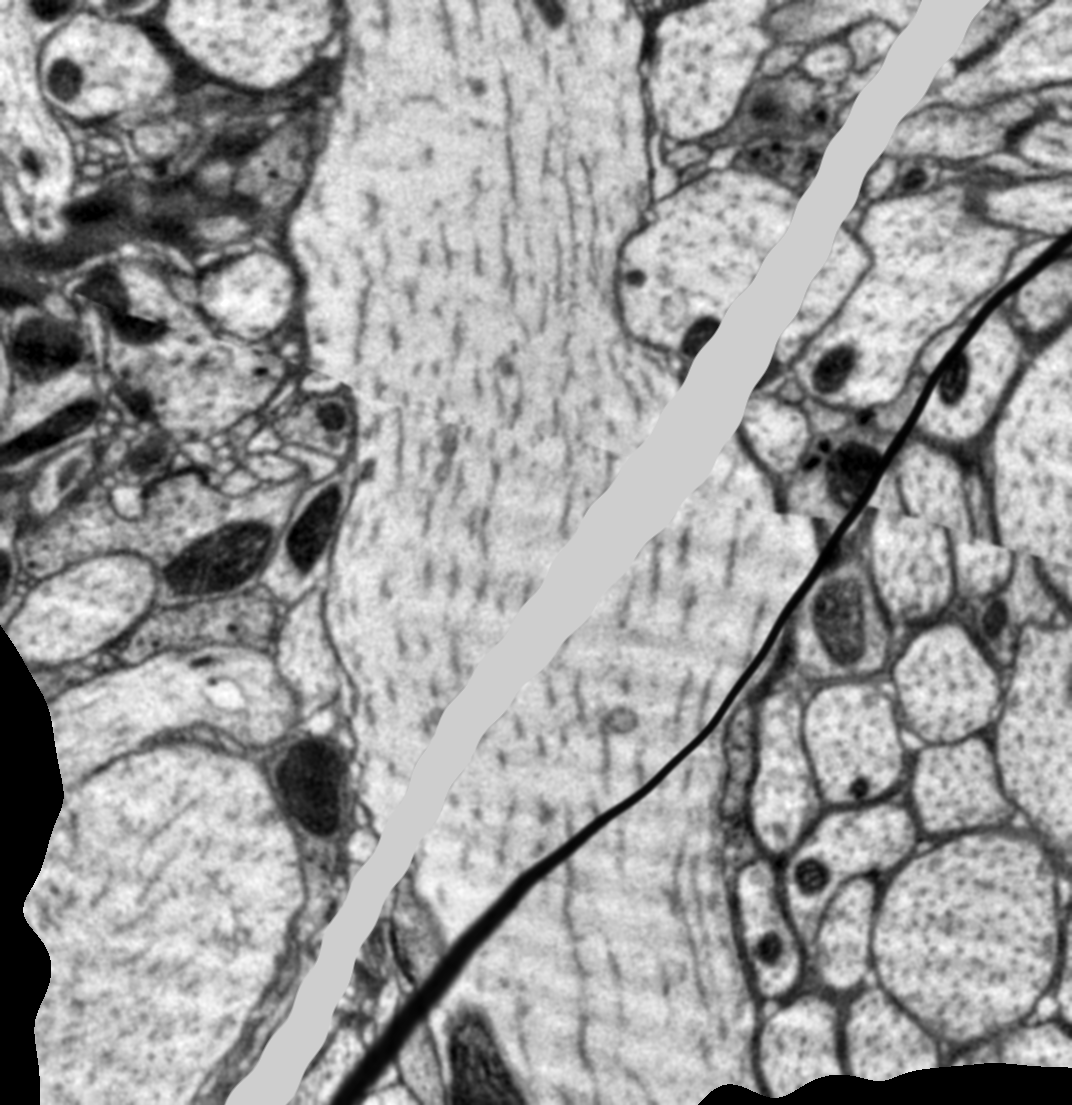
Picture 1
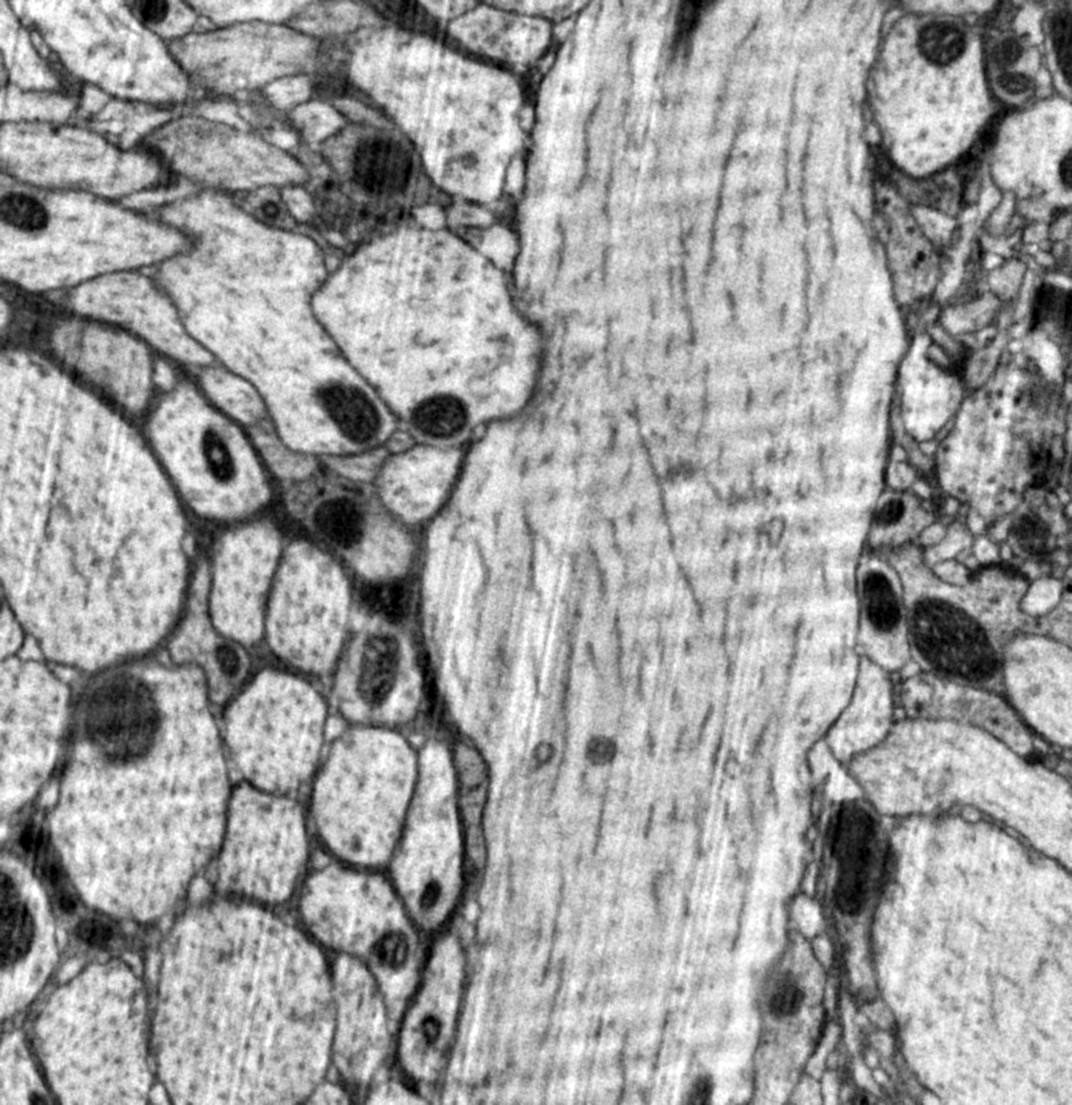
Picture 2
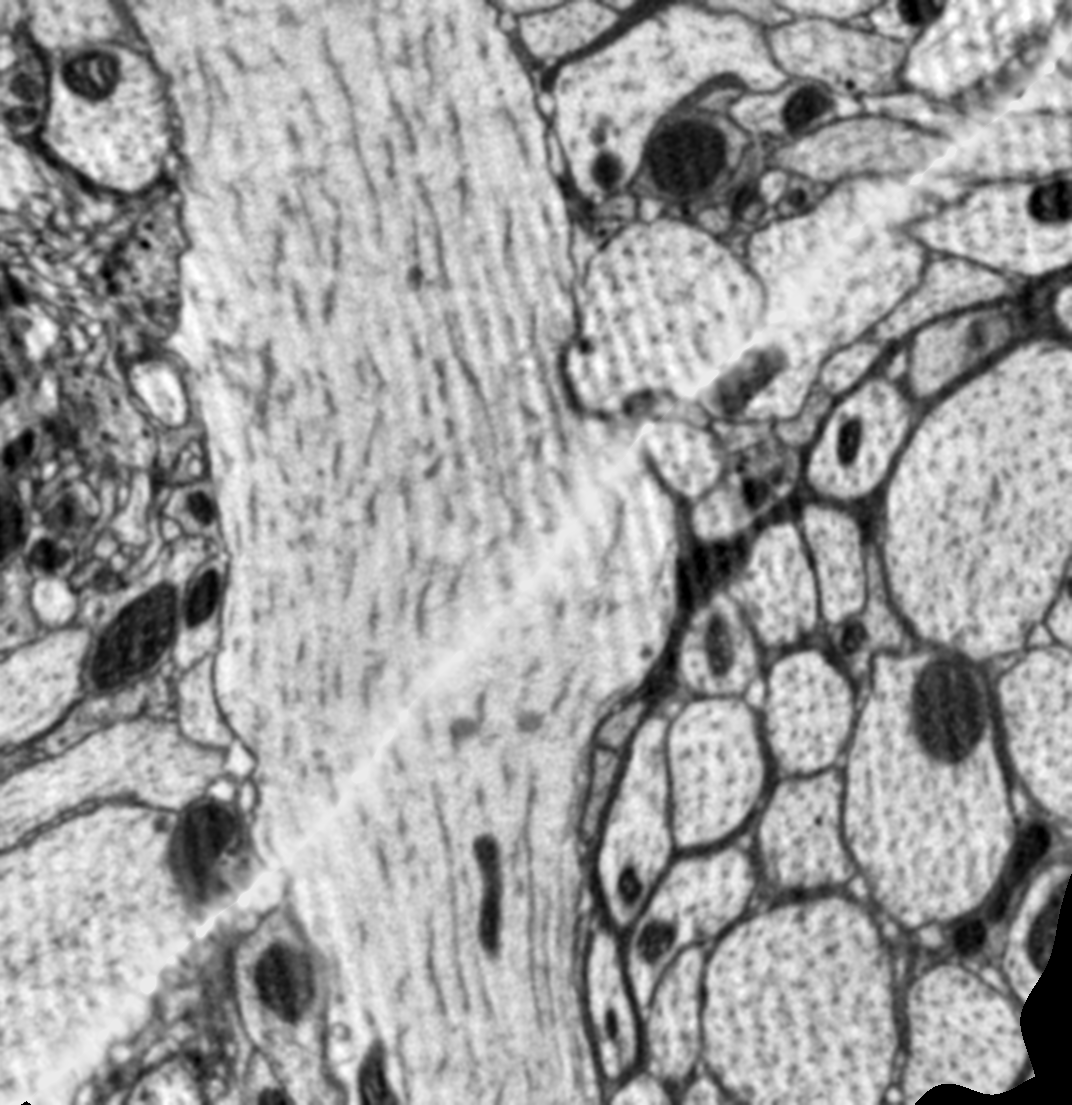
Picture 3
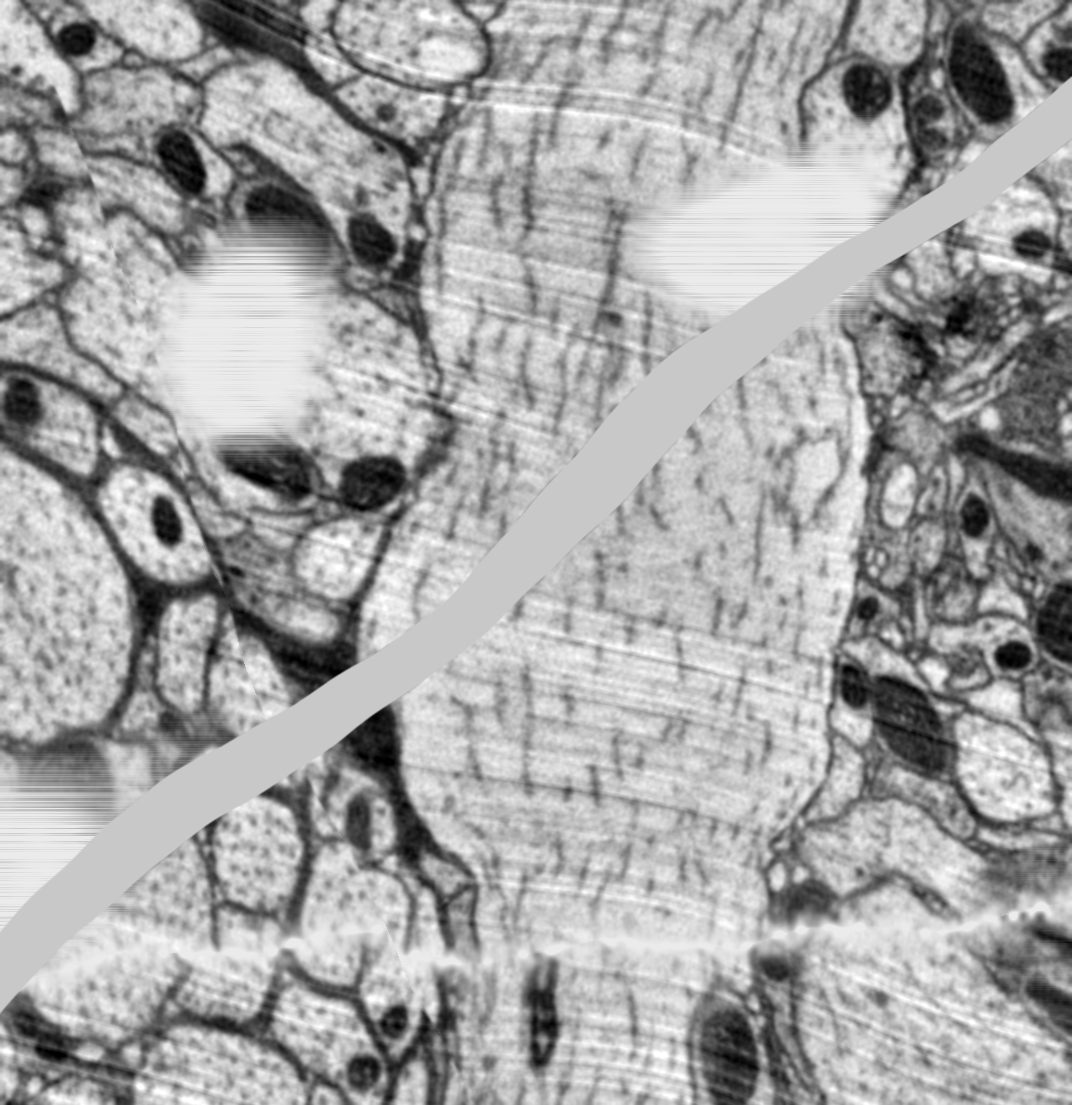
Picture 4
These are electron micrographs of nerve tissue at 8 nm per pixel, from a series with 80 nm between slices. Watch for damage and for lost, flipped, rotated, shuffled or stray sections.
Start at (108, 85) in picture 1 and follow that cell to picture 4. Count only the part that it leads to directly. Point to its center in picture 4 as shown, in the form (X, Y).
(1010, 226)

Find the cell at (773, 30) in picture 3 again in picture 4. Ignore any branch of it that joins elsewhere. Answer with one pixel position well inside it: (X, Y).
(138, 103)

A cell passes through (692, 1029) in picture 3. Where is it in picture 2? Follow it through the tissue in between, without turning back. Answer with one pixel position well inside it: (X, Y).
(360, 1044)

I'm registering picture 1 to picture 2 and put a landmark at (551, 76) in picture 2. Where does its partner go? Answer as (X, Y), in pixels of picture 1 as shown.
(632, 14)

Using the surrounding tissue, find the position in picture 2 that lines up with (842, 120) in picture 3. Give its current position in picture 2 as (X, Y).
(223, 122)

